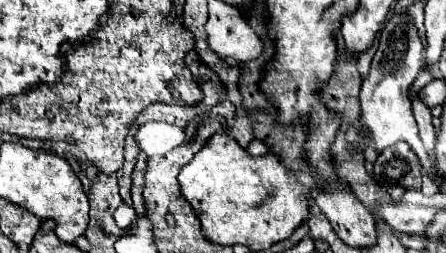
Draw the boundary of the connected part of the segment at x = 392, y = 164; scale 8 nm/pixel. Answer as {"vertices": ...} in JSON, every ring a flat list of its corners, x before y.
{"vertices":[[403,141,379,153,375,167,373,167,373,175,375,175,375,181,385,189,389,189,391,185,399,185,403,189,421,187,419,157]]}

